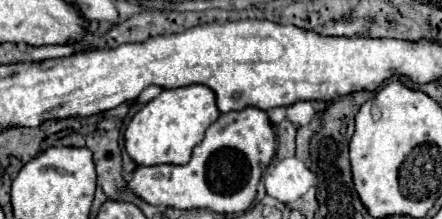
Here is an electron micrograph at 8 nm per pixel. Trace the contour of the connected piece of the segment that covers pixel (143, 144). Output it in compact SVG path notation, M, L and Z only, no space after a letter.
M184 86L174 90L162 90L162 94L150 100L126 128L126 152L138 166L158 164L186 164L192 156L192 148L202 142L206 128L220 116L216 106L216 94L204 86Z

